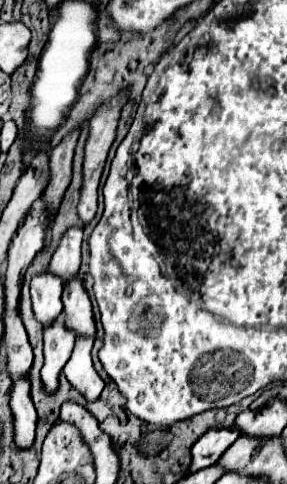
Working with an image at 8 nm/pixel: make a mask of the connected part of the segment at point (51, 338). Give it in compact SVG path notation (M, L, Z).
M62 316L58 322L44 330L44 366L42 366L42 384L48 394L54 394L60 386L60 372L68 362L74 348L76 334L64 330Z

